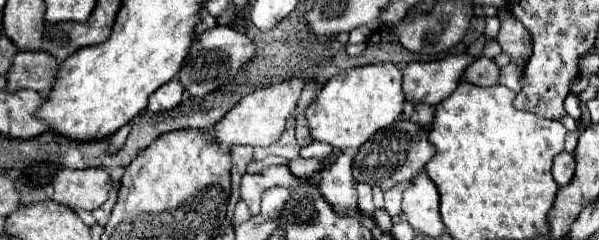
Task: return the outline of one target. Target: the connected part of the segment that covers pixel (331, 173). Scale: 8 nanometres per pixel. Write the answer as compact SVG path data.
M341 152L337 164L331 170L323 172L323 178L317 186L321 196L331 204L331 208L335 208L339 216L347 216L347 212L357 208L357 192L353 186L351 164L353 158Z

